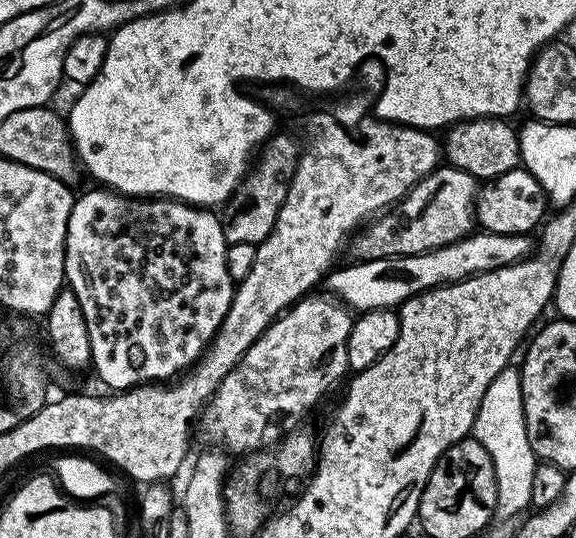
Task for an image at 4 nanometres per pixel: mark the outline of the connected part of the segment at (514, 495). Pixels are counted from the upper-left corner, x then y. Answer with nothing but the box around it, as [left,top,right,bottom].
[473,365,537,519]

